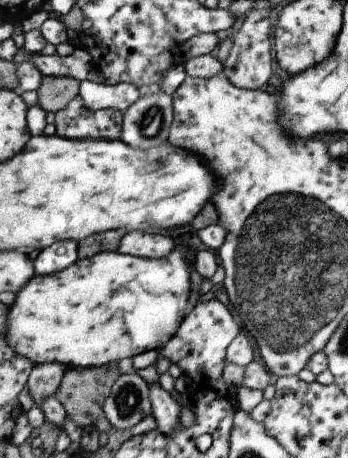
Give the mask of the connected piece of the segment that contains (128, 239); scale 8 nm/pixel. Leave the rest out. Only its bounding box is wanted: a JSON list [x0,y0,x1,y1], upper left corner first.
[118,232,176,258]

